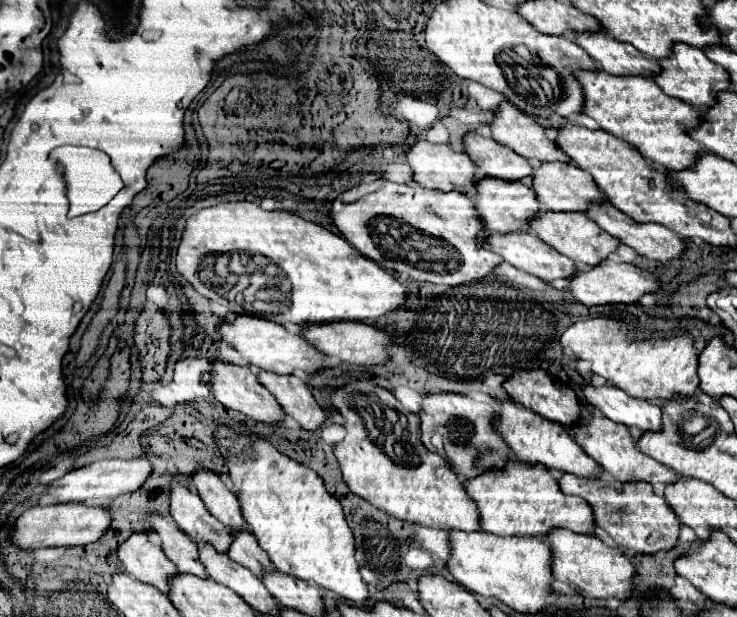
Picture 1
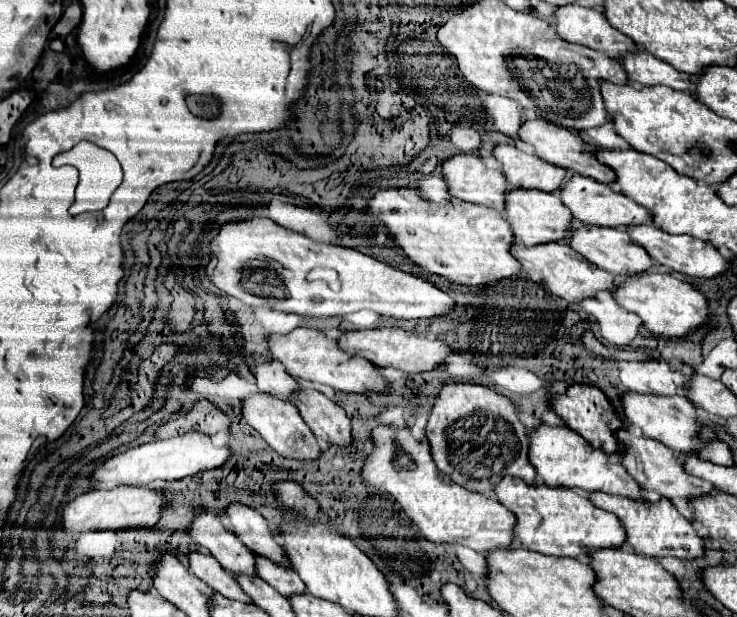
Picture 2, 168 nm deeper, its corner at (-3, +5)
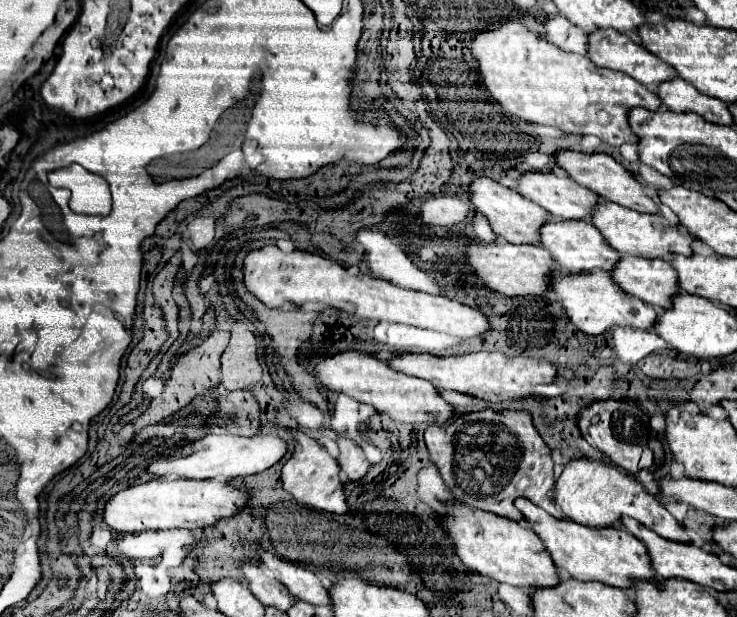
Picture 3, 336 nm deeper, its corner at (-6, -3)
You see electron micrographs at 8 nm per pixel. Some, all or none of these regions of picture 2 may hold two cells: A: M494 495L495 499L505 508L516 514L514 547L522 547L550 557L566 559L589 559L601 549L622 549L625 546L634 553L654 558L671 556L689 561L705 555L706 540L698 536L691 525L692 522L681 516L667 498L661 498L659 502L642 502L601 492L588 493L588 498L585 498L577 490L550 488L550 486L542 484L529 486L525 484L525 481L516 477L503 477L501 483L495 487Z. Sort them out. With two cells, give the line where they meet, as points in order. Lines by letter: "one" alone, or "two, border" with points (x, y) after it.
A: two, border (588, 498), (601, 510), (610, 511), (620, 521), (625, 530), (626, 545)

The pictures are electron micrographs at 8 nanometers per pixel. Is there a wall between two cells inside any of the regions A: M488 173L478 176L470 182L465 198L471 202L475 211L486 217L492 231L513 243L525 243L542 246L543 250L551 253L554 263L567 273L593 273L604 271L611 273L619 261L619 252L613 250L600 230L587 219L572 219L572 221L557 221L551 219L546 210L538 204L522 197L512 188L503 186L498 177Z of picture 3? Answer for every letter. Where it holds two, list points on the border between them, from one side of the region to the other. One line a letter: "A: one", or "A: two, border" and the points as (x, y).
A: two, border (550, 218), (538, 229), (538, 243)

